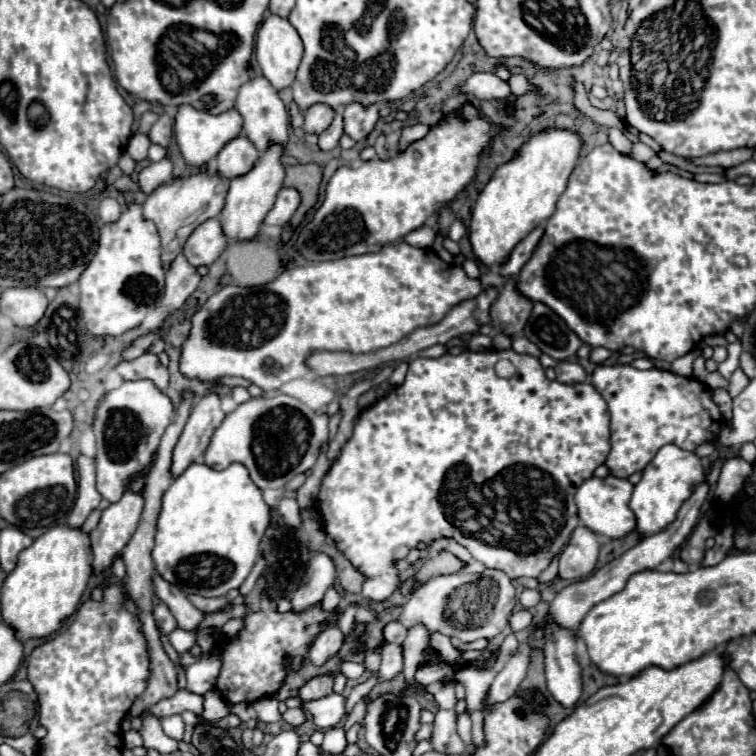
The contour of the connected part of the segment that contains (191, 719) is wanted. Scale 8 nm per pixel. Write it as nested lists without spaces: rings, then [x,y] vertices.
[[[185,711],[181,714],[185,723],[185,733],[183,736],[183,741],[190,742],[193,734],[193,725],[199,720],[198,716],[191,711]]]

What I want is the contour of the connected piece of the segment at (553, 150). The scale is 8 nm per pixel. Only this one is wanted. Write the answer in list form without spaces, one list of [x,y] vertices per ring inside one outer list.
[[[550,128],[532,134],[530,142],[522,146],[518,158],[502,164],[492,180],[484,186],[472,212],[468,238],[474,256],[484,266],[502,266],[514,244],[524,240],[536,226],[544,224],[556,208],[558,196],[566,190],[566,180],[578,162],[582,142],[578,134],[564,128]]]

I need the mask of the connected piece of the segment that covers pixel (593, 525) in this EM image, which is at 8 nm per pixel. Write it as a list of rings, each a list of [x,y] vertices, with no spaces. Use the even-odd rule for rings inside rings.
[[[616,476],[586,480],[576,492],[576,506],[578,506],[580,524],[590,528],[592,532],[602,534],[612,540],[628,536],[636,528],[636,516],[628,506],[632,490],[634,490],[634,486],[628,480],[616,478]]]

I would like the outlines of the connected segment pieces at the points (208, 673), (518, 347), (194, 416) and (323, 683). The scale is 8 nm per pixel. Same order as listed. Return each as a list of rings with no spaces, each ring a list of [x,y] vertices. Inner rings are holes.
[[[212,650],[210,654],[204,654],[198,662],[194,662],[188,670],[186,670],[186,690],[192,694],[206,694],[208,690],[214,690],[216,684],[216,676],[220,672],[220,656],[216,650]]]
[[[524,336],[514,338],[512,348],[516,352],[520,352],[520,354],[530,354],[530,356],[536,356],[536,358],[540,358],[540,354],[542,354],[542,352],[538,352],[538,346],[536,344],[530,344],[530,340],[526,340]]]
[[[212,390],[206,396],[202,396],[186,422],[186,428],[174,448],[172,456],[172,476],[176,478],[182,474],[192,462],[200,460],[214,430],[222,424],[224,412],[222,412],[222,398]]]
[[[316,676],[310,682],[306,682],[300,688],[300,700],[302,702],[310,702],[310,700],[320,700],[328,694],[332,694],[332,676]]]

